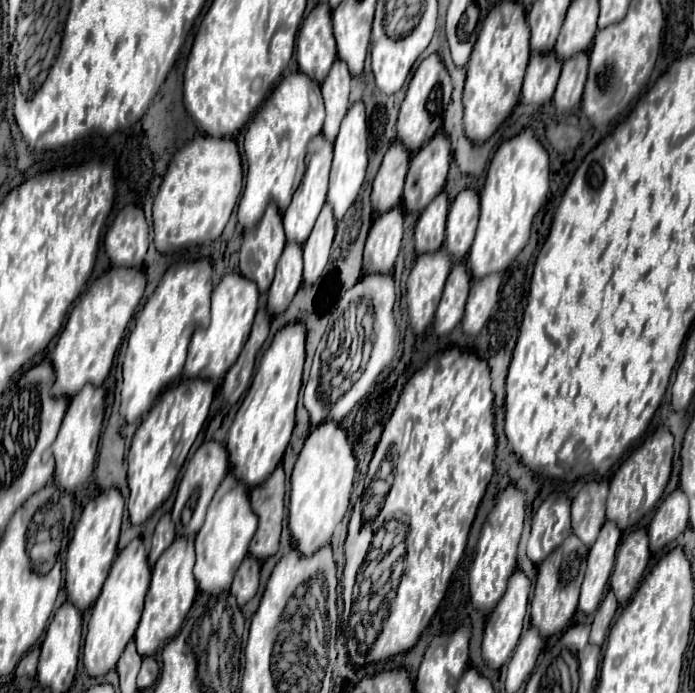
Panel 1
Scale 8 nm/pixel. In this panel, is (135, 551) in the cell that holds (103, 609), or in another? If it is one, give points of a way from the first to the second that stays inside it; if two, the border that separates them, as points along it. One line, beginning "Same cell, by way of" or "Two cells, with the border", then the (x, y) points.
Same cell, by way of (126, 582)

